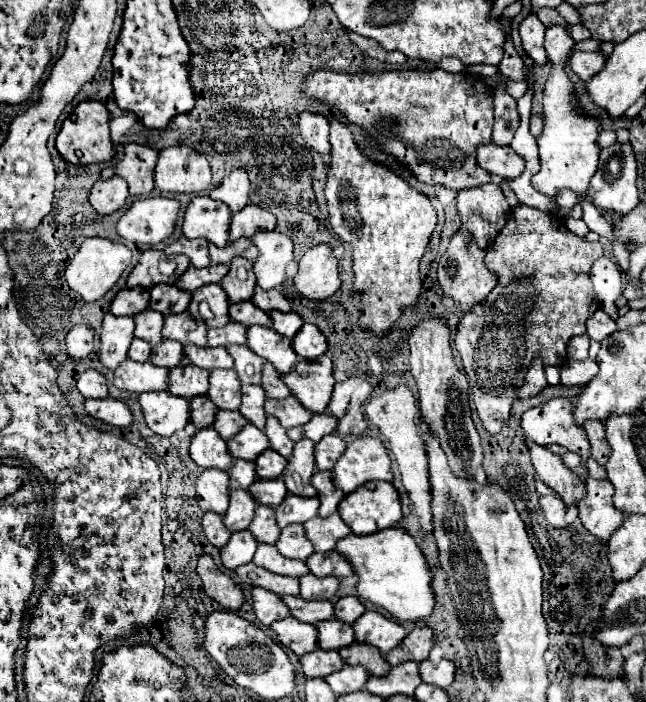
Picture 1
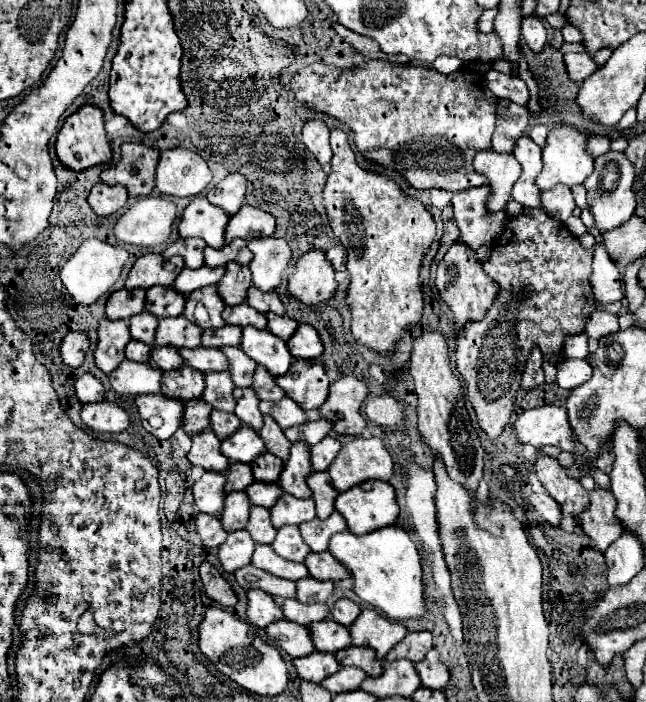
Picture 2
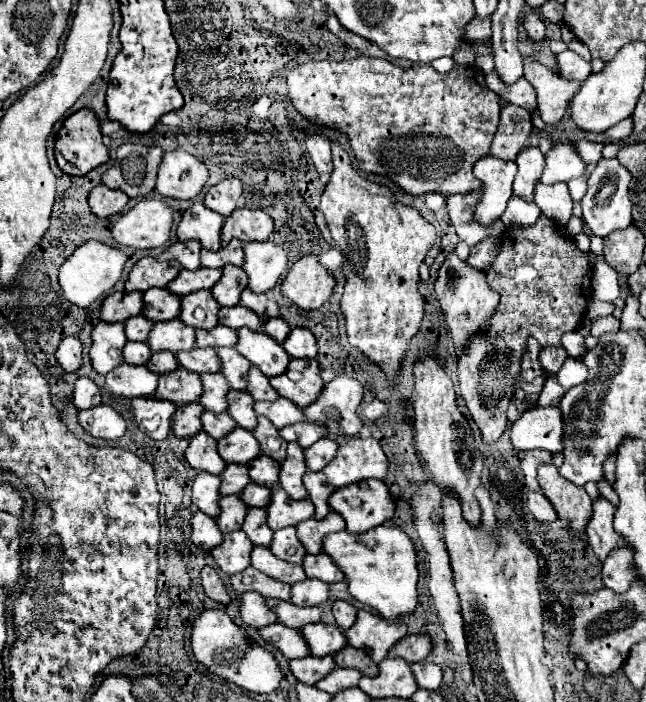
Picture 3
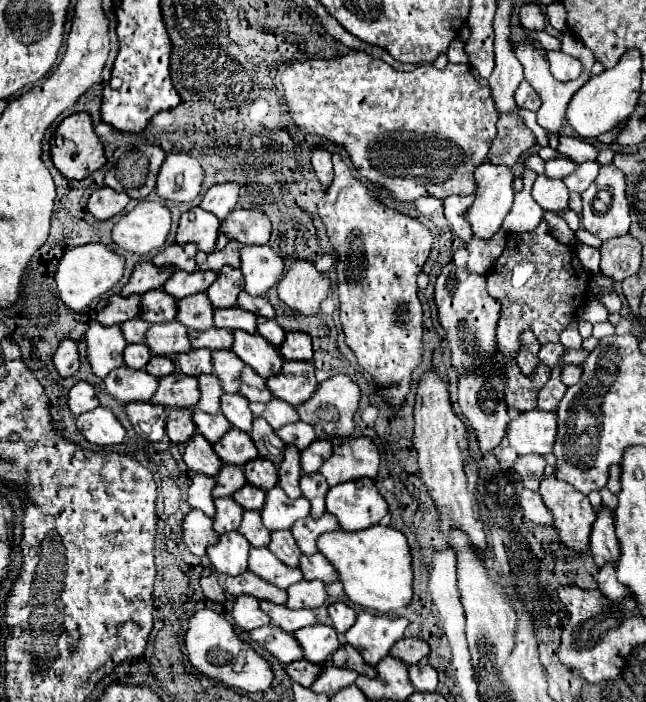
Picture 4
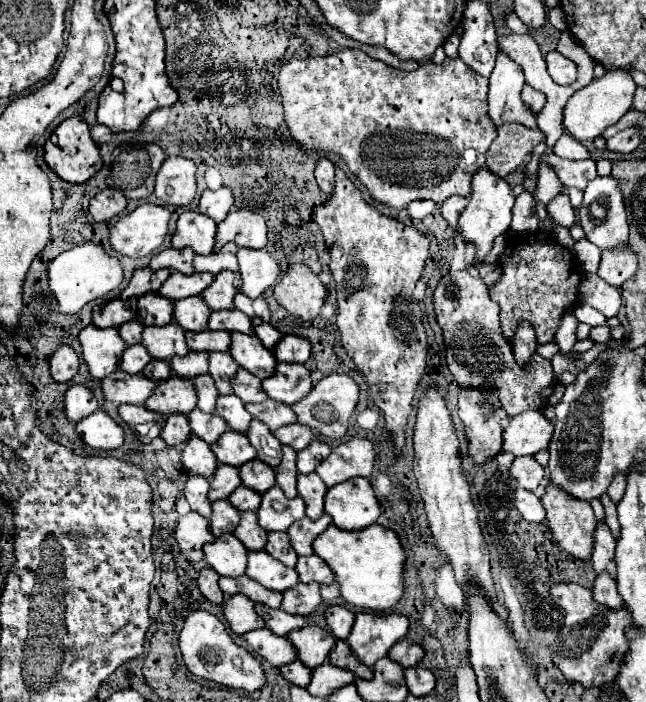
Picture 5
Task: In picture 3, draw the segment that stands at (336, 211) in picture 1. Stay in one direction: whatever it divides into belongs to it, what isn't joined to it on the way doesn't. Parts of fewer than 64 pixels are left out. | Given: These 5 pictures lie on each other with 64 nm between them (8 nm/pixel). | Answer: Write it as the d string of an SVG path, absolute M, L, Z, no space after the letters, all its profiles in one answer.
M338 140L332 142L334 172L320 200L334 242L342 248L346 276L342 312L352 346L382 366L388 380L396 382L396 370L408 350L408 340L418 332L424 316L424 298L418 292L420 264L436 238L434 226L412 206L396 200L394 192L378 182L370 182L348 160L348 152Z

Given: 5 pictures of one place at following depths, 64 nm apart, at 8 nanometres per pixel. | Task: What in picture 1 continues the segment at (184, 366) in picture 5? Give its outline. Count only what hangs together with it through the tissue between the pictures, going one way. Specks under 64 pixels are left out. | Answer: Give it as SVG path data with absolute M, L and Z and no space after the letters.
M186 344L184 346L186 356L190 362L198 368L204 370L214 370L214 368L232 368L232 356L228 356L226 348L200 348L196 344Z

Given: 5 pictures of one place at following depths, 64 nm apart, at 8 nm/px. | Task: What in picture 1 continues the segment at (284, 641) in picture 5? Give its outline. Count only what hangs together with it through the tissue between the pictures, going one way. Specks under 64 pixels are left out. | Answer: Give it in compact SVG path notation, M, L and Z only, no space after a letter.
M290 616L284 620L276 620L276 624L272 624L270 628L278 634L278 640L284 646L292 648L298 656L304 656L316 650L316 626L314 624L304 624L296 620L294 616Z

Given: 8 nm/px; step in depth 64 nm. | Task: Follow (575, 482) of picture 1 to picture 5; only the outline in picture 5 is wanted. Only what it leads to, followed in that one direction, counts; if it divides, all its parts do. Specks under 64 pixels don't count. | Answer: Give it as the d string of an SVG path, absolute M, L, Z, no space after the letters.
M548 484L546 494L542 496L542 504L546 508L546 518L548 518L548 528L552 530L554 538L558 544L572 554L574 558L580 560L590 560L592 556L592 546L594 546L594 528L596 528L596 516L592 512L592 506L588 500L576 500L576 496L568 496L560 486Z

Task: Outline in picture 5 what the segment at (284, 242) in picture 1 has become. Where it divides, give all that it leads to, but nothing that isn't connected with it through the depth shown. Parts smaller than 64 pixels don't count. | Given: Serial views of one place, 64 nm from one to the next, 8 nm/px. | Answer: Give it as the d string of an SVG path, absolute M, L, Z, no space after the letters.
M240 248L238 250L238 266L242 274L242 288L250 298L260 298L270 286L276 284L280 276L278 260L266 250L254 248Z

